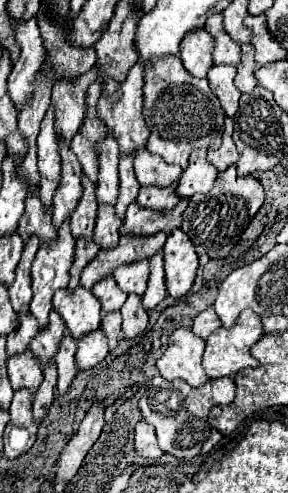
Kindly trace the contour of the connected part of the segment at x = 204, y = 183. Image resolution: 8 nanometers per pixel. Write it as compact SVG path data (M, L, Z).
M193 150L189 156L189 166L179 176L177 194L179 196L193 196L197 192L209 192L213 188L217 170L213 164L207 162L205 150Z

